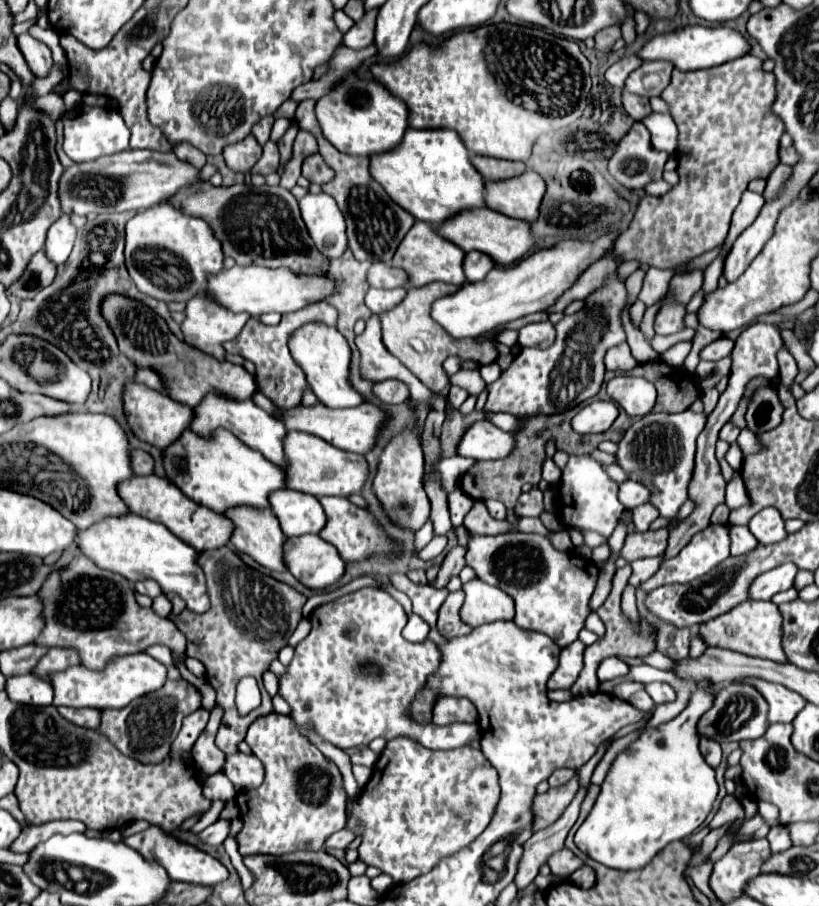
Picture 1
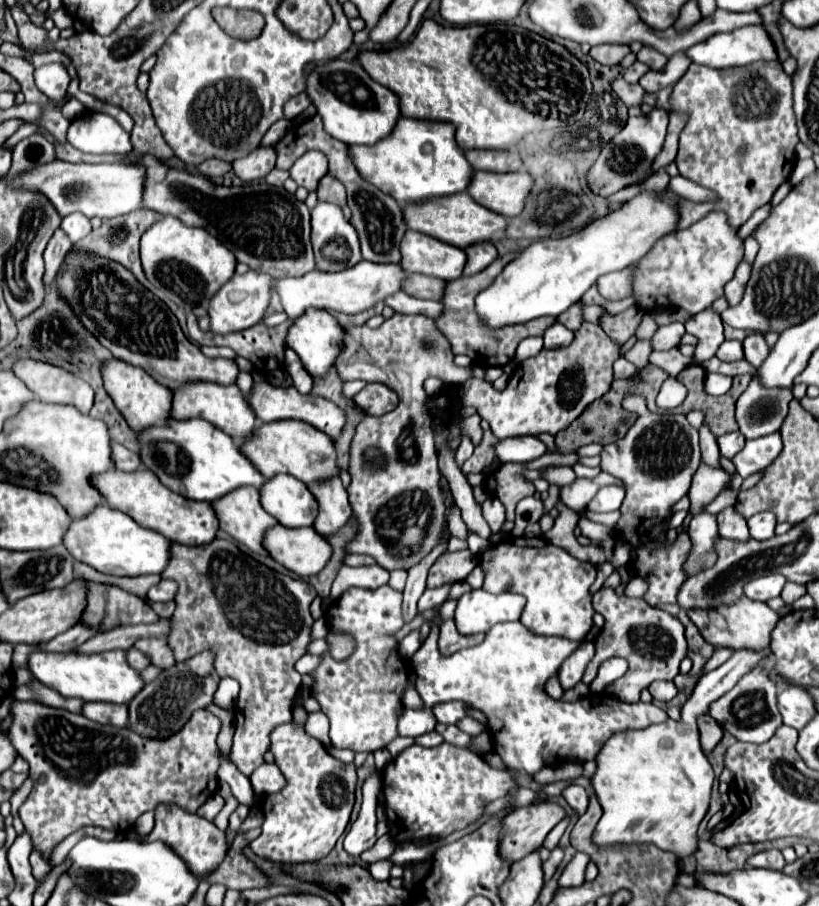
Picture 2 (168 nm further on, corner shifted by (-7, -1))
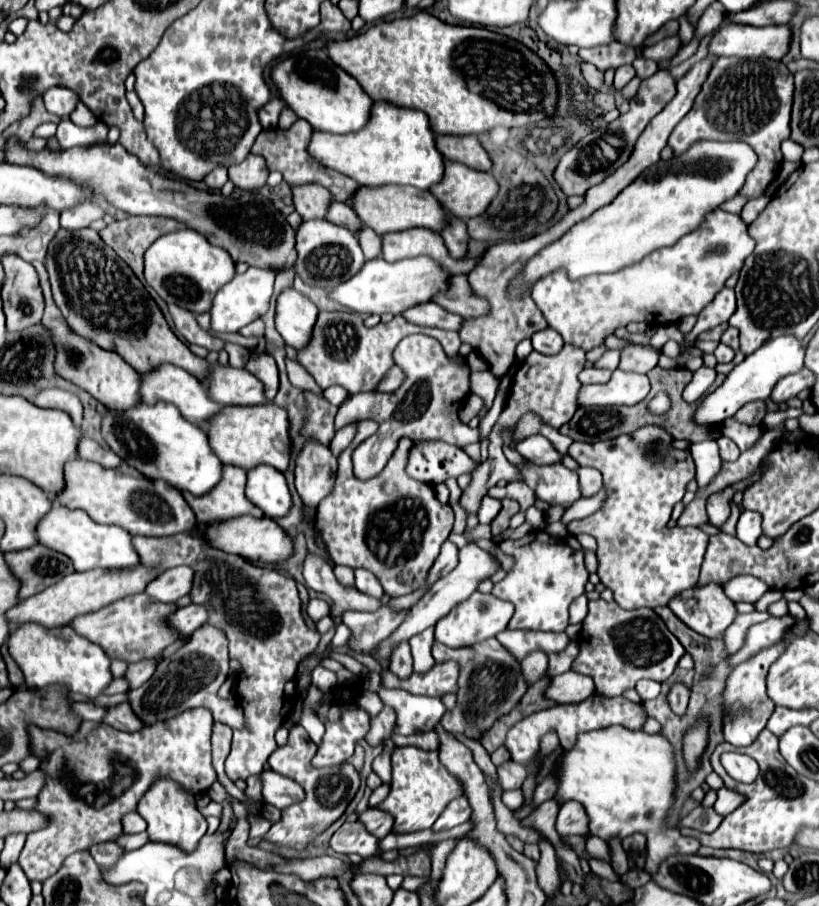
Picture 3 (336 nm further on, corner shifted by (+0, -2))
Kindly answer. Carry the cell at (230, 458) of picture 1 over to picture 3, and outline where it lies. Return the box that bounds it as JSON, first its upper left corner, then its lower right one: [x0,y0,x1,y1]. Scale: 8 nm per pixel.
[102,402,224,496]

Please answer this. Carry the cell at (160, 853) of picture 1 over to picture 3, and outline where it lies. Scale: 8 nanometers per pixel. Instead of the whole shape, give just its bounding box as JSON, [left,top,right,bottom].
[138,782,206,852]

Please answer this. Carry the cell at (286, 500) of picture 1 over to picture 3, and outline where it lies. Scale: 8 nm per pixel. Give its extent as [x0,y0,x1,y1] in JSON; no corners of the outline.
[246,466,292,518]

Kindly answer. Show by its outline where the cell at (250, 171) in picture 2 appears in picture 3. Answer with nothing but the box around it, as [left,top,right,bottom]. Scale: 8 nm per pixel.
[228,154,268,190]

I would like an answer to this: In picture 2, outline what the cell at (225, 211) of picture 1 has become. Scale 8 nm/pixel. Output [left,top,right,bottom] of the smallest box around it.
[123,151,315,277]

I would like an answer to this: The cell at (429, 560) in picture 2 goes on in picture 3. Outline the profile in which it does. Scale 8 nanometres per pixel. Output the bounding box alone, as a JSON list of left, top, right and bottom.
[390,642,412,678]

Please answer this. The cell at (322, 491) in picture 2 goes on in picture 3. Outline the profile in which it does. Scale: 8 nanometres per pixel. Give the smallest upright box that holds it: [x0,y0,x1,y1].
[296,442,336,510]

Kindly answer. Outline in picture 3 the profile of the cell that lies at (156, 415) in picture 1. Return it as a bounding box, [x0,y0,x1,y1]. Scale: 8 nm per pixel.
[32,262,142,412]

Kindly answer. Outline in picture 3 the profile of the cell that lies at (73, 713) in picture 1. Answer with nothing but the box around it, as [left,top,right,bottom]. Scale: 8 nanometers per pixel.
[102,702,144,732]

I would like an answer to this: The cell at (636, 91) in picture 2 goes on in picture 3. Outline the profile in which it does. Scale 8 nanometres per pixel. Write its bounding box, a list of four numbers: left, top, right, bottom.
[582,62,606,92]

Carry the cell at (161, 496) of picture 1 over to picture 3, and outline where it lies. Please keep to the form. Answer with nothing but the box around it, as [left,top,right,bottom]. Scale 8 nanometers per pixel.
[56,458,198,536]

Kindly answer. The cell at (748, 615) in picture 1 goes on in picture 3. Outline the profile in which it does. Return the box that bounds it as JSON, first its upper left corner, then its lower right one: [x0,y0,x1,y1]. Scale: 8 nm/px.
[668,586,738,638]

